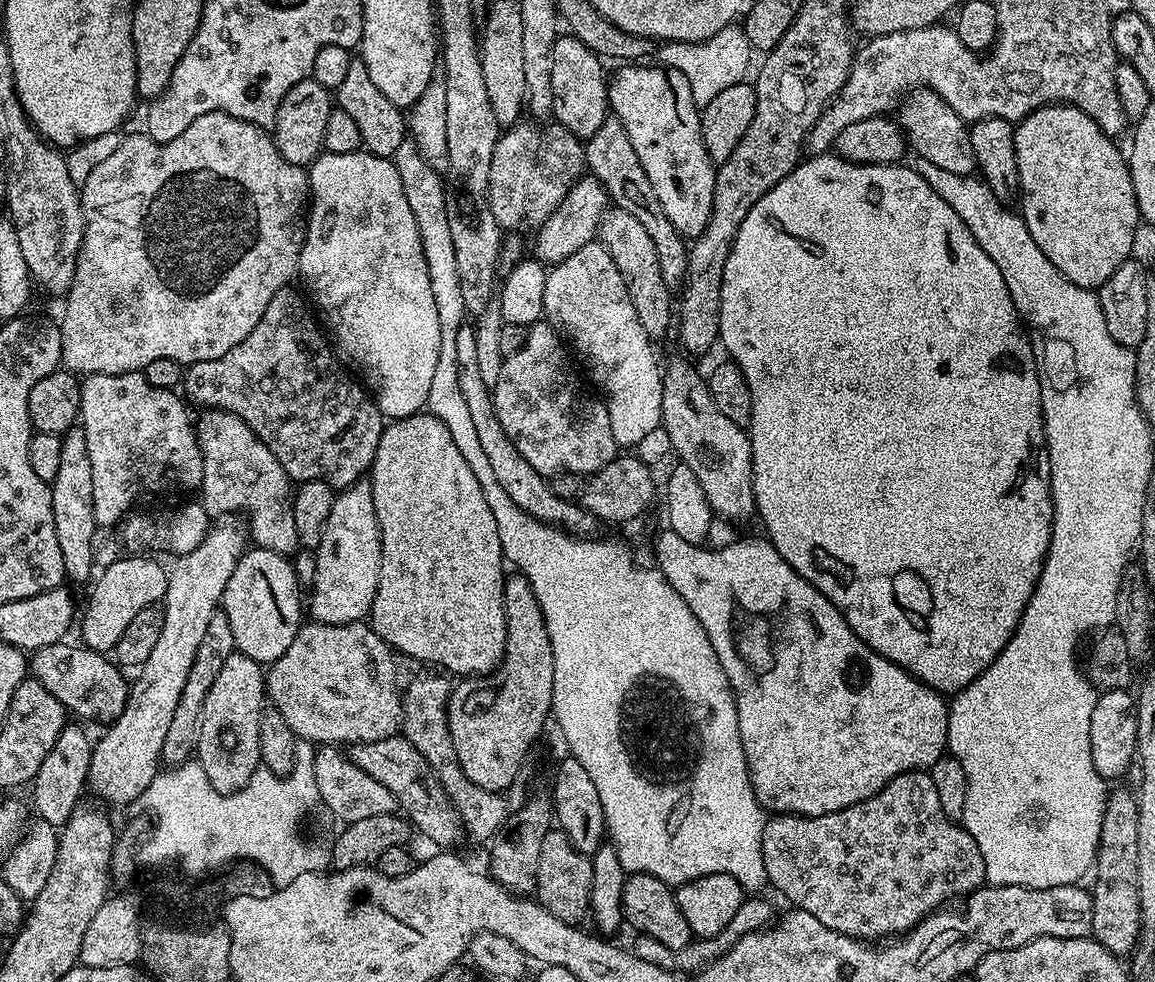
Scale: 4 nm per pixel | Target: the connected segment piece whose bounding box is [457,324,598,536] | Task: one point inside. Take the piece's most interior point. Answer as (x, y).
(530, 491)

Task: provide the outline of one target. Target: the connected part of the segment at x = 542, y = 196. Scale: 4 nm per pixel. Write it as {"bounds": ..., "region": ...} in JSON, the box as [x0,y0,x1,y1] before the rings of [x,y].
{"bounds":[488,122,586,230],"region":[[[536,122],[524,123],[513,124],[501,135],[490,158],[488,205],[504,230],[519,229],[519,224],[539,229],[568,196],[586,168],[584,144],[570,134],[570,130],[555,122],[549,123],[549,128],[539,128],[541,125]]]}

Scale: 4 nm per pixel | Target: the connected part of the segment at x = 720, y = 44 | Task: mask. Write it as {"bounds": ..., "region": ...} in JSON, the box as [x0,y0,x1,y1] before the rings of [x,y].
{"bounds":[658,23,754,106],"region":[[[739,23],[727,24],[718,34],[710,39],[703,40],[697,44],[678,44],[675,42],[664,42],[658,48],[658,60],[665,68],[678,70],[690,82],[690,90],[694,102],[703,106],[710,102],[710,98],[722,94],[722,90],[729,86],[741,83],[752,64],[754,50],[749,46],[744,37],[744,29]]]}

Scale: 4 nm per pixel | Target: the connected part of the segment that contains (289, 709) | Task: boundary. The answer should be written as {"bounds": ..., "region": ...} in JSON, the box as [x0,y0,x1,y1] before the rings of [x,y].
{"bounds":[266,623,404,746],"region":[[[301,623],[290,650],[270,665],[266,672],[266,696],[271,707],[286,718],[286,726],[301,741],[316,746],[351,746],[378,742],[397,735],[402,728],[404,706],[402,684],[396,681],[393,649],[367,623]]]}

